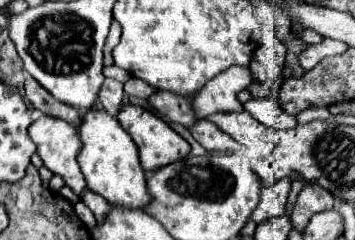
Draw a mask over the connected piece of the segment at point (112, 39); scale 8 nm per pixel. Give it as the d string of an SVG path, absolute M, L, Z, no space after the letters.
M113 21L113 23L111 23L111 29L109 29L109 35L107 35L107 41L105 41L105 49L103 49L105 65L111 65L111 63L113 63L111 51L113 51L113 47L119 43L119 37L121 37L121 25L119 25L117 21Z

